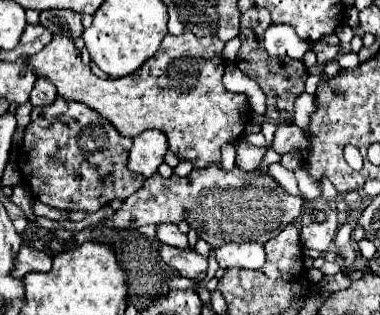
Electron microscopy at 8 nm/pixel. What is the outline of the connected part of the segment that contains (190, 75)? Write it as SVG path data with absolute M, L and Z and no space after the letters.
M190 31L182 35L166 35L156 55L140 67L140 71L132 73L130 77L120 79L100 79L96 77L90 67L82 61L80 51L76 49L74 41L70 37L54 35L54 39L44 45L42 51L32 55L28 59L28 67L36 71L38 77L48 77L58 93L68 101L80 101L94 111L98 111L102 117L106 117L122 135L136 137L142 131L148 129L160 129L168 135L170 151L174 151L182 161L192 161L194 167L206 167L208 163L220 161L220 147L228 141L238 141L248 119L250 119L250 105L248 97L244 93L232 93L226 91L222 85L224 75L224 57L222 57L224 43L216 35L208 37L196 37Z

